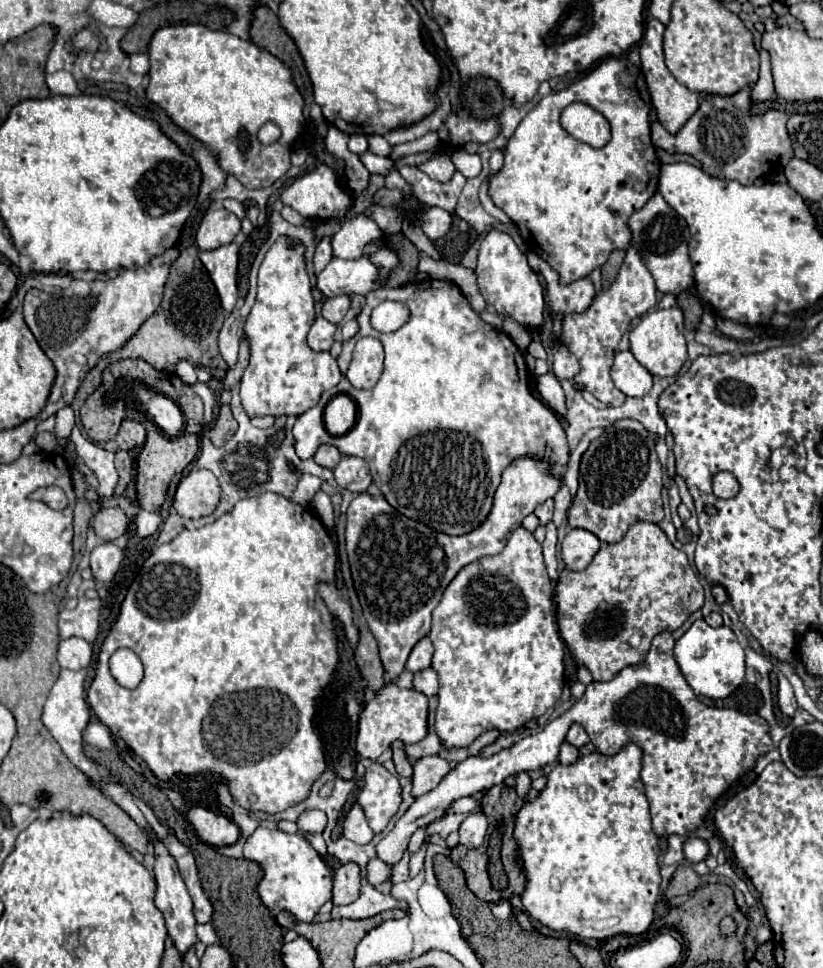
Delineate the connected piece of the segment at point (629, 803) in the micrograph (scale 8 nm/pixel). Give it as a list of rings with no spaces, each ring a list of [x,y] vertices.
[[[626,743],[624,749],[620,749],[620,753],[616,755],[602,755],[598,751],[592,751],[588,755],[578,757],[576,763],[572,765],[556,765],[550,775],[548,775],[548,783],[546,787],[538,793],[538,797],[534,801],[524,803],[524,807],[520,809],[520,813],[516,813],[516,845],[520,845],[520,865],[524,865],[524,873],[528,877],[524,893],[520,895],[524,911],[534,917],[536,921],[540,921],[542,925],[546,925],[552,931],[562,931],[562,933],[570,933],[576,937],[584,937],[584,939],[610,939],[614,935],[640,935],[644,933],[652,919],[654,919],[654,905],[660,897],[660,865],[658,865],[658,835],[652,831],[652,821],[650,821],[650,811],[648,811],[648,801],[644,795],[644,785],[640,781],[640,767],[642,767],[642,749],[636,743]]]

